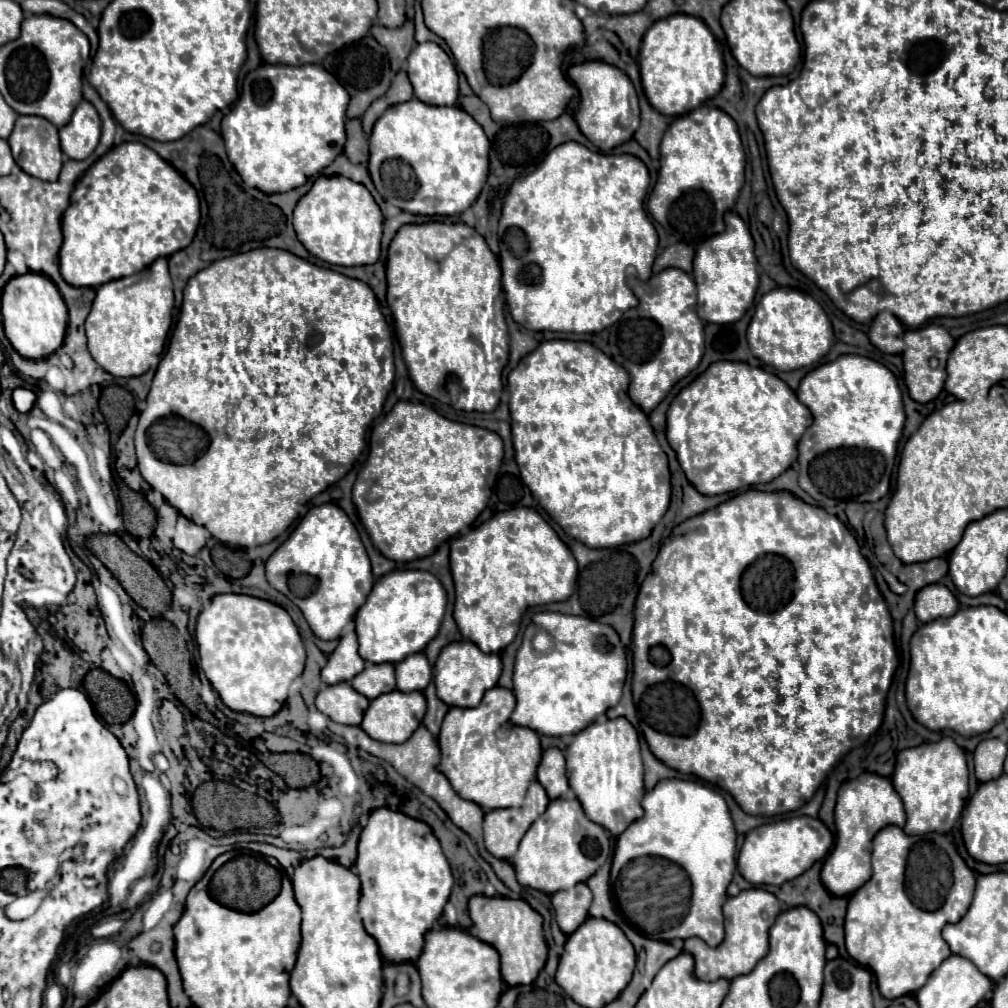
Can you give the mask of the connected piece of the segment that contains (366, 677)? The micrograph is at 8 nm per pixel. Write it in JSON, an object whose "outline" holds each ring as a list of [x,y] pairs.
{"outline":[[[390,662],[366,664],[366,668],[356,678],[350,680],[350,686],[370,700],[384,692],[392,692],[396,688],[394,666]]]}

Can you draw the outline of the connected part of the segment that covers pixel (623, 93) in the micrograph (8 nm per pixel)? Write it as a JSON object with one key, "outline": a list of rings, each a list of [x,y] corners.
{"outline":[[[586,60],[567,69],[571,81],[582,81],[580,84],[580,102],[576,110],[576,122],[580,132],[600,150],[608,152],[614,146],[630,140],[640,126],[640,106],[636,90],[630,78],[616,66],[604,60]]]}

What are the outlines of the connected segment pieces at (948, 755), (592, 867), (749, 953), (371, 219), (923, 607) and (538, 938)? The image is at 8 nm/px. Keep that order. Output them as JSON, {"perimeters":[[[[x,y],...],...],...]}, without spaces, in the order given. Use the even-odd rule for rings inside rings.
{"perimeters":[[[[944,736],[938,742],[926,742],[916,748],[906,748],[896,758],[892,784],[906,808],[906,834],[946,834],[960,818],[964,802],[968,798],[966,754],[950,736]]],[[[568,796],[552,800],[546,812],[528,828],[512,858],[512,866],[516,866],[516,878],[522,886],[554,894],[576,882],[586,882],[606,862],[608,854],[608,832],[600,824],[588,820],[578,798]]],[[[762,888],[742,890],[738,896],[728,898],[724,908],[722,908],[724,918],[726,918],[724,942],[716,948],[710,948],[700,938],[688,938],[684,942],[684,950],[690,952],[696,960],[694,974],[706,982],[720,980],[720,978],[732,980],[740,974],[748,974],[752,970],[752,966],[756,966],[756,962],[760,958],[764,958],[764,954],[768,952],[768,930],[770,930],[770,926],[776,920],[780,910],[782,910],[782,906],[780,906],[778,898]]],[[[320,176],[294,208],[294,230],[304,248],[336,266],[374,264],[380,256],[382,212],[366,186],[344,176]]],[[[928,584],[916,594],[914,612],[920,622],[932,622],[958,610],[956,596],[944,584]]],[[[476,894],[470,898],[470,918],[476,928],[476,936],[494,946],[500,954],[500,972],[508,986],[532,984],[538,972],[546,962],[546,942],[542,934],[542,916],[522,898],[504,898],[504,896],[482,896]]]]}

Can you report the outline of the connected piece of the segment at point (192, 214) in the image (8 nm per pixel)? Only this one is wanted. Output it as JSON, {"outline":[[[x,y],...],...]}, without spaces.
{"outline":[[[124,142],[120,146],[114,146],[112,150],[108,150],[96,164],[92,164],[88,168],[88,172],[78,180],[72,196],[70,196],[70,206],[66,208],[64,212],[64,218],[62,218],[62,232],[64,232],[64,242],[62,242],[62,248],[60,248],[60,274],[62,278],[72,284],[72,286],[88,286],[88,288],[96,288],[104,282],[110,282],[110,280],[116,280],[116,278],[124,278],[124,276],[130,276],[130,274],[136,274],[140,272],[142,268],[150,266],[158,256],[164,256],[168,258],[170,254],[186,248],[194,234],[196,234],[196,228],[198,228],[198,222],[200,222],[200,200],[198,200],[198,194],[194,190],[194,186],[172,166],[168,164],[166,160],[162,160],[154,150],[150,150],[148,146],[140,144],[140,142]]]}

